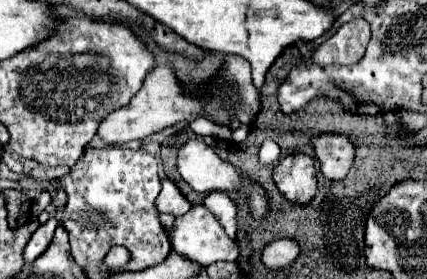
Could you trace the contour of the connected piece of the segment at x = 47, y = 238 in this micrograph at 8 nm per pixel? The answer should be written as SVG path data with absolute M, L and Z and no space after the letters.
M51 218L51 220L47 220L43 226L39 226L35 230L35 234L31 236L31 240L25 246L25 262L33 262L37 256L41 256L47 250L57 224L59 222L55 218Z

